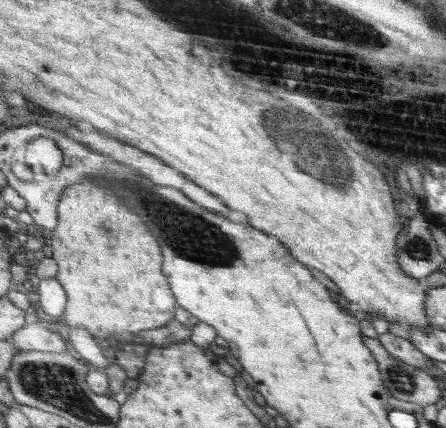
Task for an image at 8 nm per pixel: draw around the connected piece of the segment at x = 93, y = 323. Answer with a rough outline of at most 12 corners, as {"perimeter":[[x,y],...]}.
{"perimeter":[[88,177],[47,232],[58,325],[103,345],[167,326],[155,237]]}

